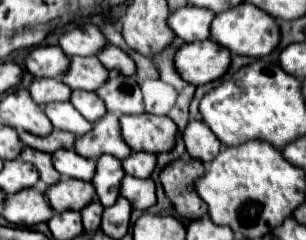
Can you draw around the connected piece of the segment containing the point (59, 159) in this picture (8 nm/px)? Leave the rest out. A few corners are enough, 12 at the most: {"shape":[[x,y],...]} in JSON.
{"shape":[[57,149],[53,167],[61,177],[91,181],[95,161]]}

